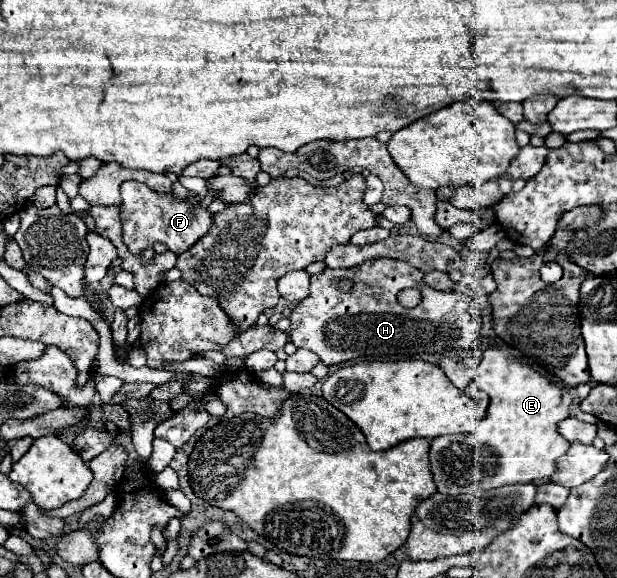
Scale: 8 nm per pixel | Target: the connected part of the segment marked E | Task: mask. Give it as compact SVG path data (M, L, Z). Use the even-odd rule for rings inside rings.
M486 349L478 365L476 375L478 387L490 395L490 407L486 419L482 419L472 435L442 435L430 443L430 469L434 473L434 483L440 493L460 495L478 493L508 483L528 483L544 481L556 471L556 459L566 455L570 443L558 433L558 423L570 417L572 393L568 387L550 381L530 365L508 355L504 349Z

